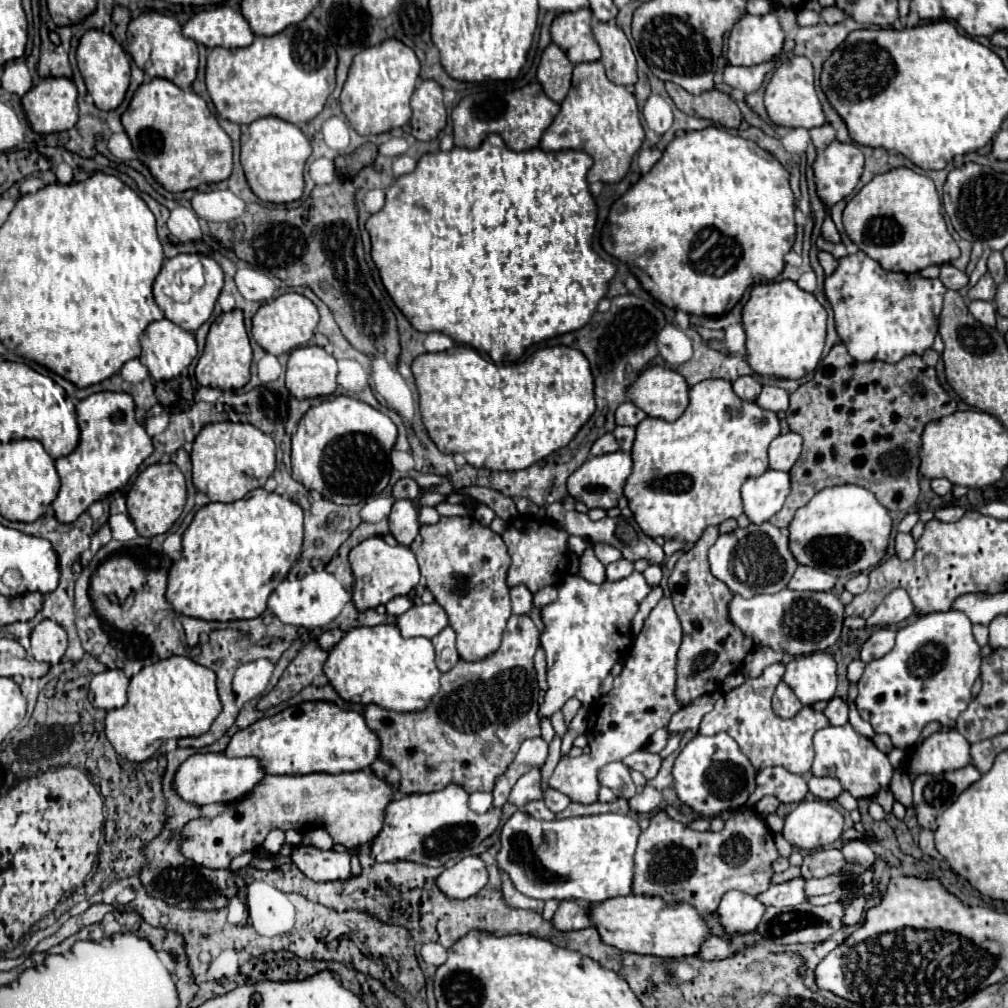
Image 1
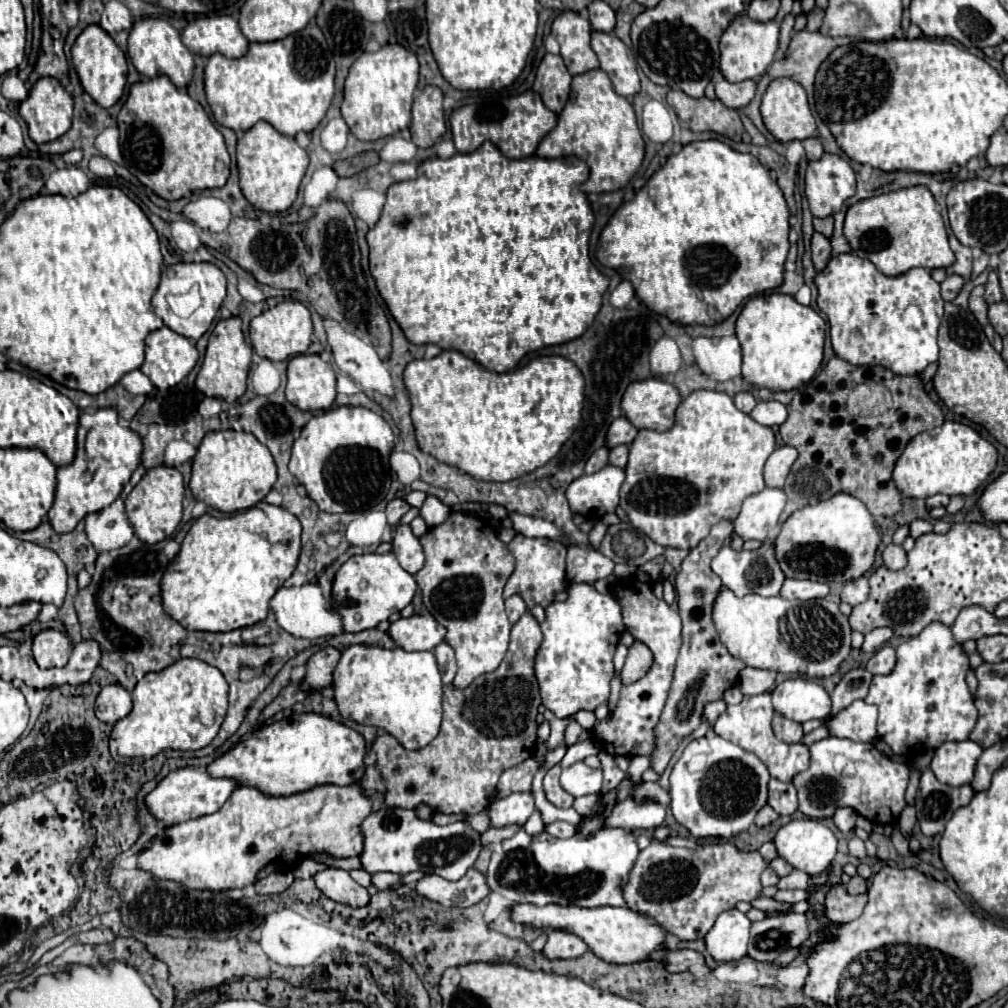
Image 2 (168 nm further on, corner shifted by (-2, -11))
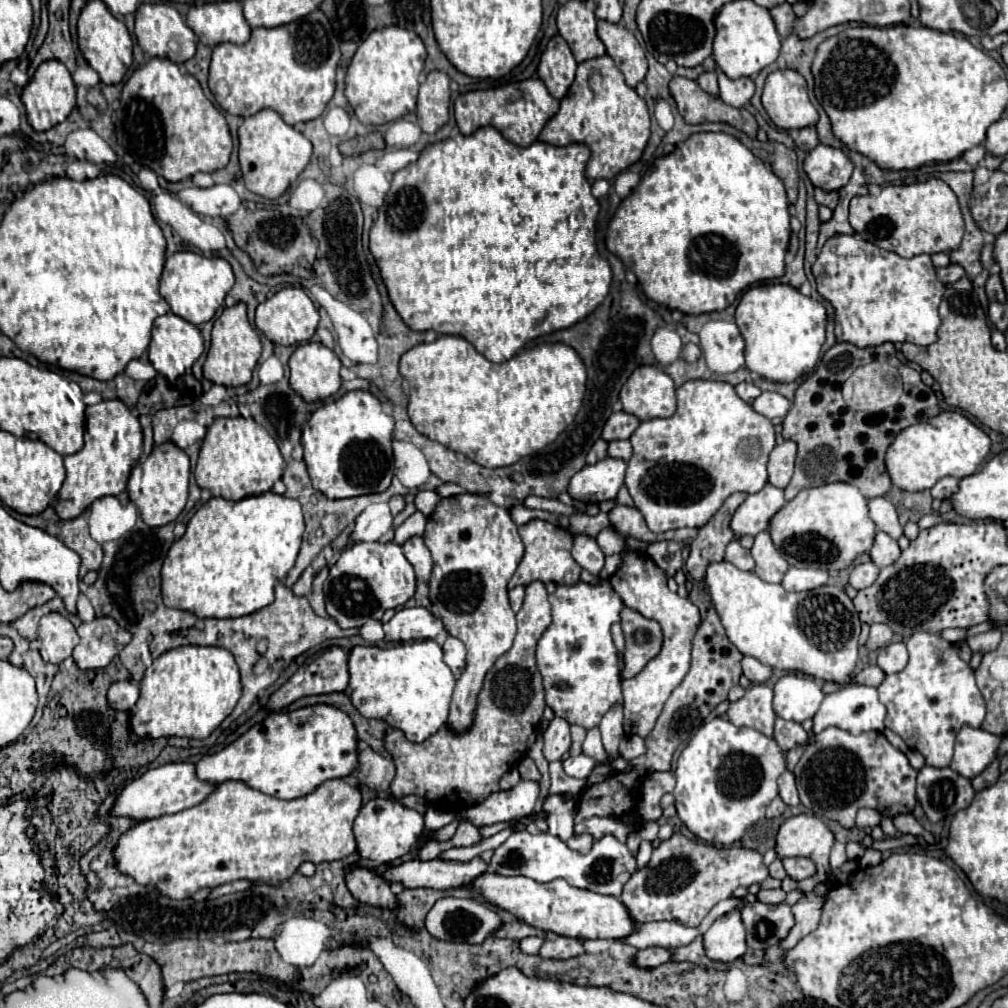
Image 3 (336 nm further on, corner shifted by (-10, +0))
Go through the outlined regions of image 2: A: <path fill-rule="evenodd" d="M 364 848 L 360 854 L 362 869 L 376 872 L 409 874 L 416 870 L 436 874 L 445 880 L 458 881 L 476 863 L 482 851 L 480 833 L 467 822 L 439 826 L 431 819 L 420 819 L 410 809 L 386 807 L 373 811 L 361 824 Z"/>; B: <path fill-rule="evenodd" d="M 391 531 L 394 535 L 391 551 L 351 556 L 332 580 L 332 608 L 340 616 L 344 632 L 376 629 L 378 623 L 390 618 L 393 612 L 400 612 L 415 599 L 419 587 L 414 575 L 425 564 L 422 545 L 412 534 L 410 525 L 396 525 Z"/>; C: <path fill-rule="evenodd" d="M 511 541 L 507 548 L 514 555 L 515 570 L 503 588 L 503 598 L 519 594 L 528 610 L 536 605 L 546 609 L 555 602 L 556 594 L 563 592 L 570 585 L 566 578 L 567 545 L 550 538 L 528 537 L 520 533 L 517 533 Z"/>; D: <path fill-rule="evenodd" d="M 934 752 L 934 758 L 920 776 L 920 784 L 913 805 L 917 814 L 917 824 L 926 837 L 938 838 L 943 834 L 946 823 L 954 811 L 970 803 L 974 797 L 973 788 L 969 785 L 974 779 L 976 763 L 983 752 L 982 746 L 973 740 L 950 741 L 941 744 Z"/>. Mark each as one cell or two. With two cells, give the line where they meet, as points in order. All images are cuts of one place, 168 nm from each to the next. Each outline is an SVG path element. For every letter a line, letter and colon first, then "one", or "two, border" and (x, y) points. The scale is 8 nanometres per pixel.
A: one
B: two, border (391, 550), (399, 564), (413, 575)
C: one
D: two, border (929, 766), (929, 769), (943, 783), (952, 786), (968, 785)

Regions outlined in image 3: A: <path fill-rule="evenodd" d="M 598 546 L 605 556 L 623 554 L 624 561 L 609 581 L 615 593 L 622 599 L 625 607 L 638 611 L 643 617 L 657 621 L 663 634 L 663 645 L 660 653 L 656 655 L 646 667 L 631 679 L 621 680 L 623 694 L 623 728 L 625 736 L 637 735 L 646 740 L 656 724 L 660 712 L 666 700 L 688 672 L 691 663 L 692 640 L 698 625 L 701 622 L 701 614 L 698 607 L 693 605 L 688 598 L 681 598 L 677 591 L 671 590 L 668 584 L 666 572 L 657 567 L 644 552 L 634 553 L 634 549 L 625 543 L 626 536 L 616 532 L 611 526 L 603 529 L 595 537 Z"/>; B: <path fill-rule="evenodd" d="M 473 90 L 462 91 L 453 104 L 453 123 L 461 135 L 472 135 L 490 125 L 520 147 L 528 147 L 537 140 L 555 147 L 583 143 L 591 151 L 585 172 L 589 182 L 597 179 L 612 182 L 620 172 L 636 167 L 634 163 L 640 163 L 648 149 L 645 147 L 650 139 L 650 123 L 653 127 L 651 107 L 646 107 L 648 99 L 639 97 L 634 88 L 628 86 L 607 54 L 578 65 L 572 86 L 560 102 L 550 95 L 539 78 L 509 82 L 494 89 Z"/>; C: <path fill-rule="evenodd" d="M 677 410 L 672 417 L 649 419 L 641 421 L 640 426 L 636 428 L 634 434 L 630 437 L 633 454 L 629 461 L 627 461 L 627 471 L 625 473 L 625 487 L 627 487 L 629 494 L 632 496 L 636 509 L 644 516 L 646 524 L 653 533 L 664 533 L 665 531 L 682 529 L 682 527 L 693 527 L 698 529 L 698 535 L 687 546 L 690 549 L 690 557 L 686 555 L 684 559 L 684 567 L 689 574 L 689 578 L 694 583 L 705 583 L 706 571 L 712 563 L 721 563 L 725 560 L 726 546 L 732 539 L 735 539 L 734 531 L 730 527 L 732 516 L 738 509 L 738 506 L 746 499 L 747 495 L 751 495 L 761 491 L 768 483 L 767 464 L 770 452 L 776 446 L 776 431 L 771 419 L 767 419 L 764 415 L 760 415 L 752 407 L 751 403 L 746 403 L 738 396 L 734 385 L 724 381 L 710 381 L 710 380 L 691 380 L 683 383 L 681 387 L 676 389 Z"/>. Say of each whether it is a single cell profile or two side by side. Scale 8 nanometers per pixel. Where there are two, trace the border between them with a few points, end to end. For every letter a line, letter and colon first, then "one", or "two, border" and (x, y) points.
A: one
B: two, border (559, 102), (558, 110), (545, 123), (537, 137), (538, 139)
C: two, border (747, 494), (741, 491), (730, 494), (709, 520), (698, 529)

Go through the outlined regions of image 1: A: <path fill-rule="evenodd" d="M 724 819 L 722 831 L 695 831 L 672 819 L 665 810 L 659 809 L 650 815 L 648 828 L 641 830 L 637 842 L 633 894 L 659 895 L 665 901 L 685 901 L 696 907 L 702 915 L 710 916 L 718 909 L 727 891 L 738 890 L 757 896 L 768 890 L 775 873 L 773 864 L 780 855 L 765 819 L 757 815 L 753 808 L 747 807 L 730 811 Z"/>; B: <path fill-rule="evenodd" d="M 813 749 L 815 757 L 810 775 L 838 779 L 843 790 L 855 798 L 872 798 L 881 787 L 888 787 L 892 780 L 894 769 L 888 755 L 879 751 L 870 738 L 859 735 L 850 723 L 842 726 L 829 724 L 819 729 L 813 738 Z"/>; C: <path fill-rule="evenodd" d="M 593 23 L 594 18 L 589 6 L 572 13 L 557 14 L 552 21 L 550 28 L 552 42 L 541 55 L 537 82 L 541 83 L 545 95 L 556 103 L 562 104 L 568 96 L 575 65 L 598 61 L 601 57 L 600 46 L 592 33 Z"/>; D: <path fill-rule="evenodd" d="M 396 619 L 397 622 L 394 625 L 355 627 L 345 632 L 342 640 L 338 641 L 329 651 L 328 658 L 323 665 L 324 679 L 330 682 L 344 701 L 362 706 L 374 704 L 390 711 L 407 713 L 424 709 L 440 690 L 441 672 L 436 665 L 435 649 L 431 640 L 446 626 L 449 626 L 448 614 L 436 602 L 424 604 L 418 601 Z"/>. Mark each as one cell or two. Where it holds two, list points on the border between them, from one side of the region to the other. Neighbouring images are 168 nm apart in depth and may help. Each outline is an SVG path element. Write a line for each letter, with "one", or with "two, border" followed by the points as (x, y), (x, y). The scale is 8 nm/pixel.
A: one
B: one
C: two, border (552, 42), (567, 56), (574, 66)
D: two, border (395, 623), (400, 633), (405, 637), (426, 636), (431, 639)

